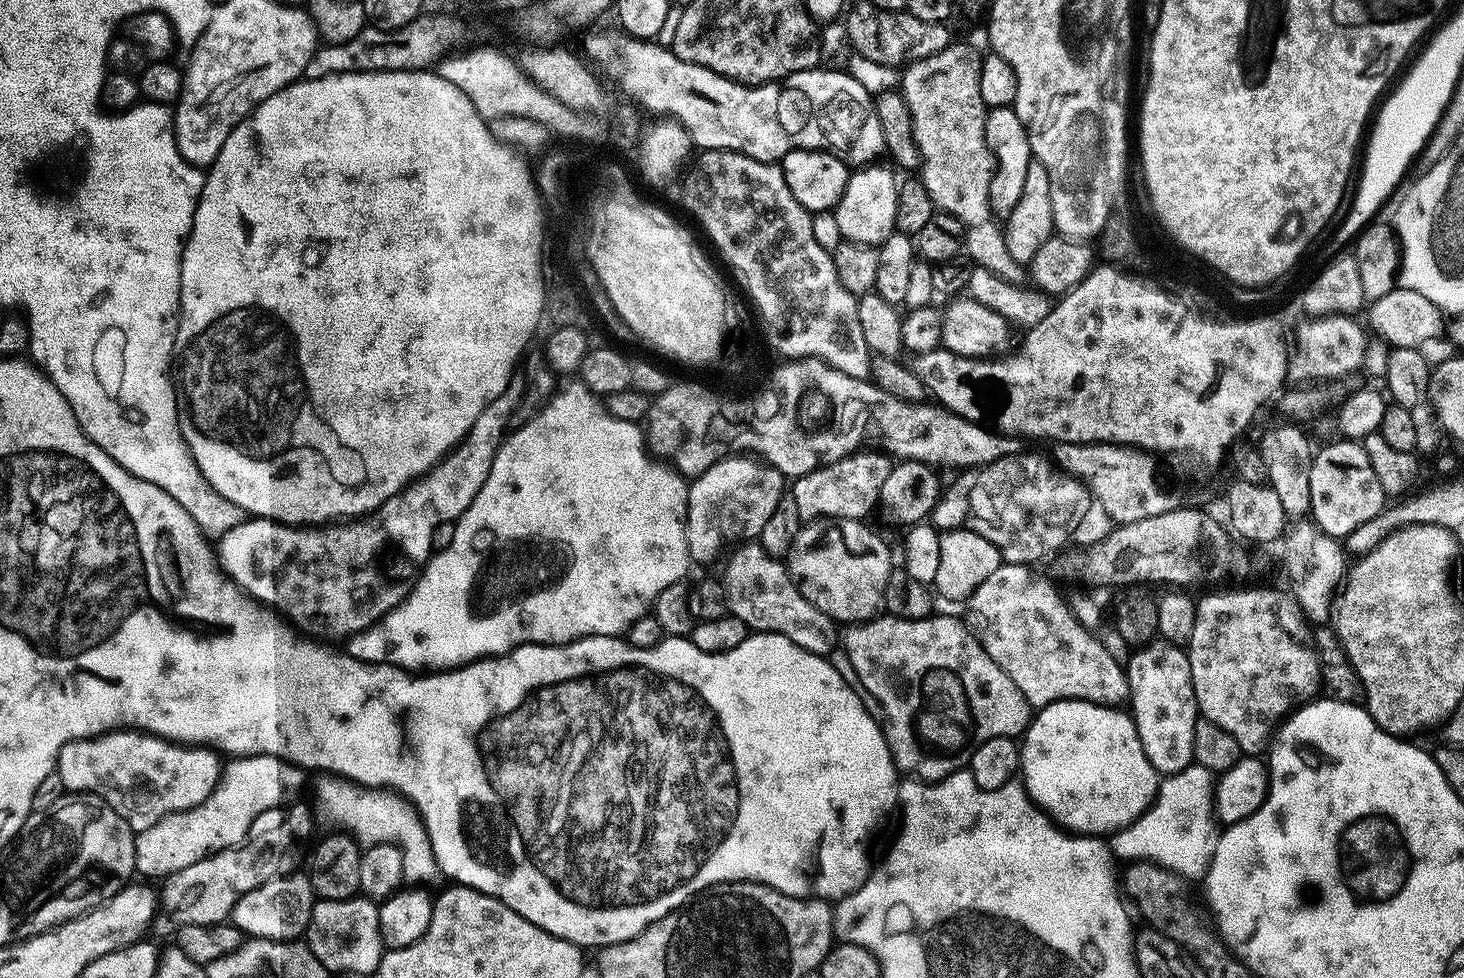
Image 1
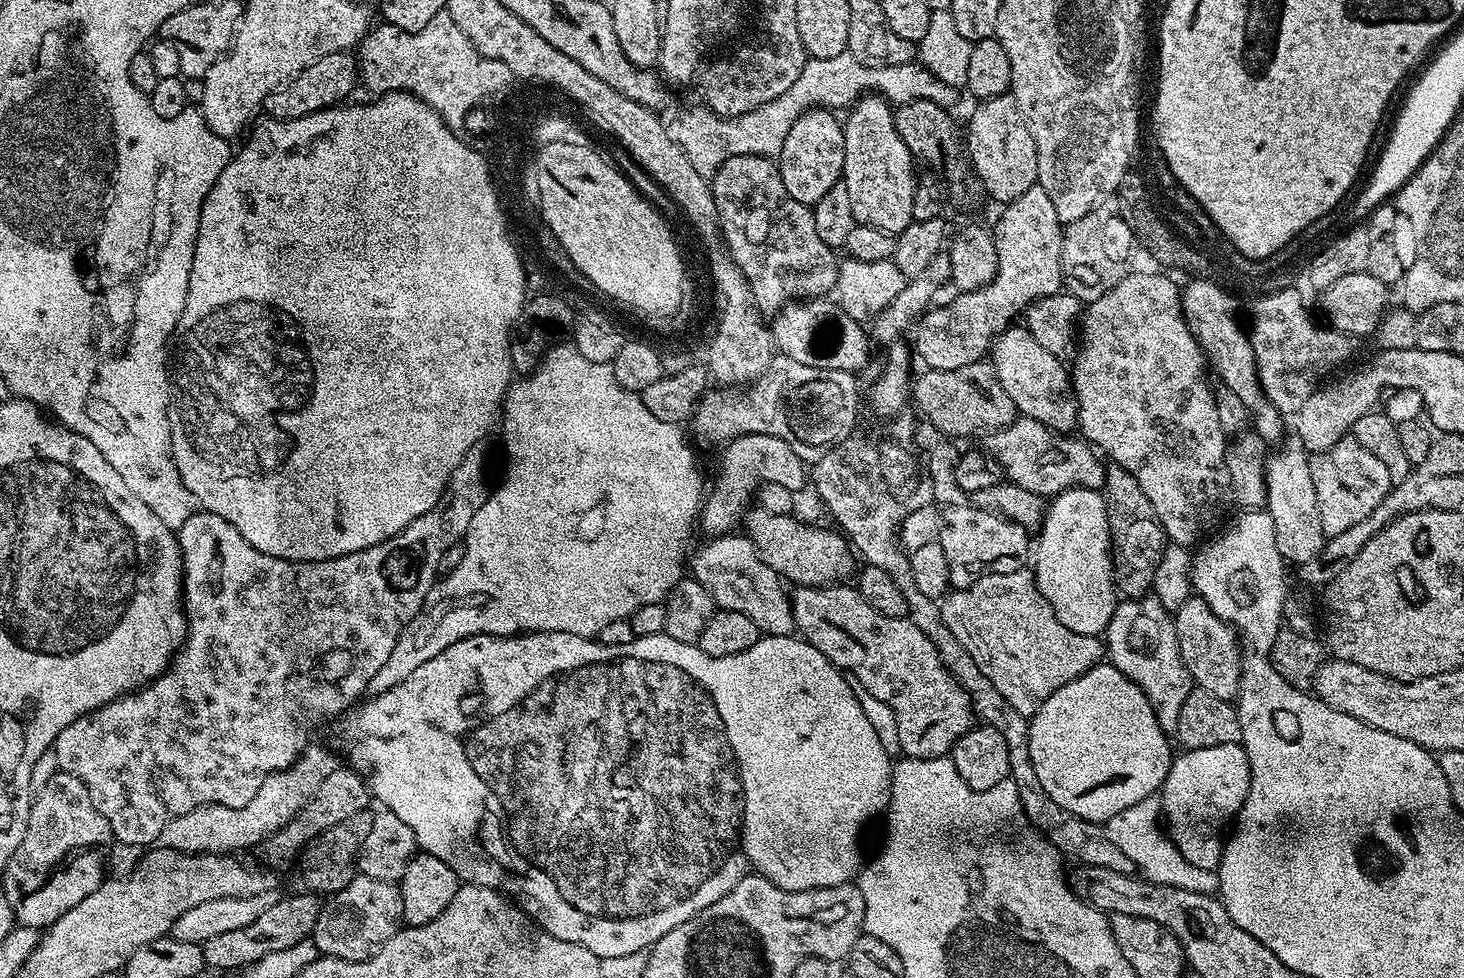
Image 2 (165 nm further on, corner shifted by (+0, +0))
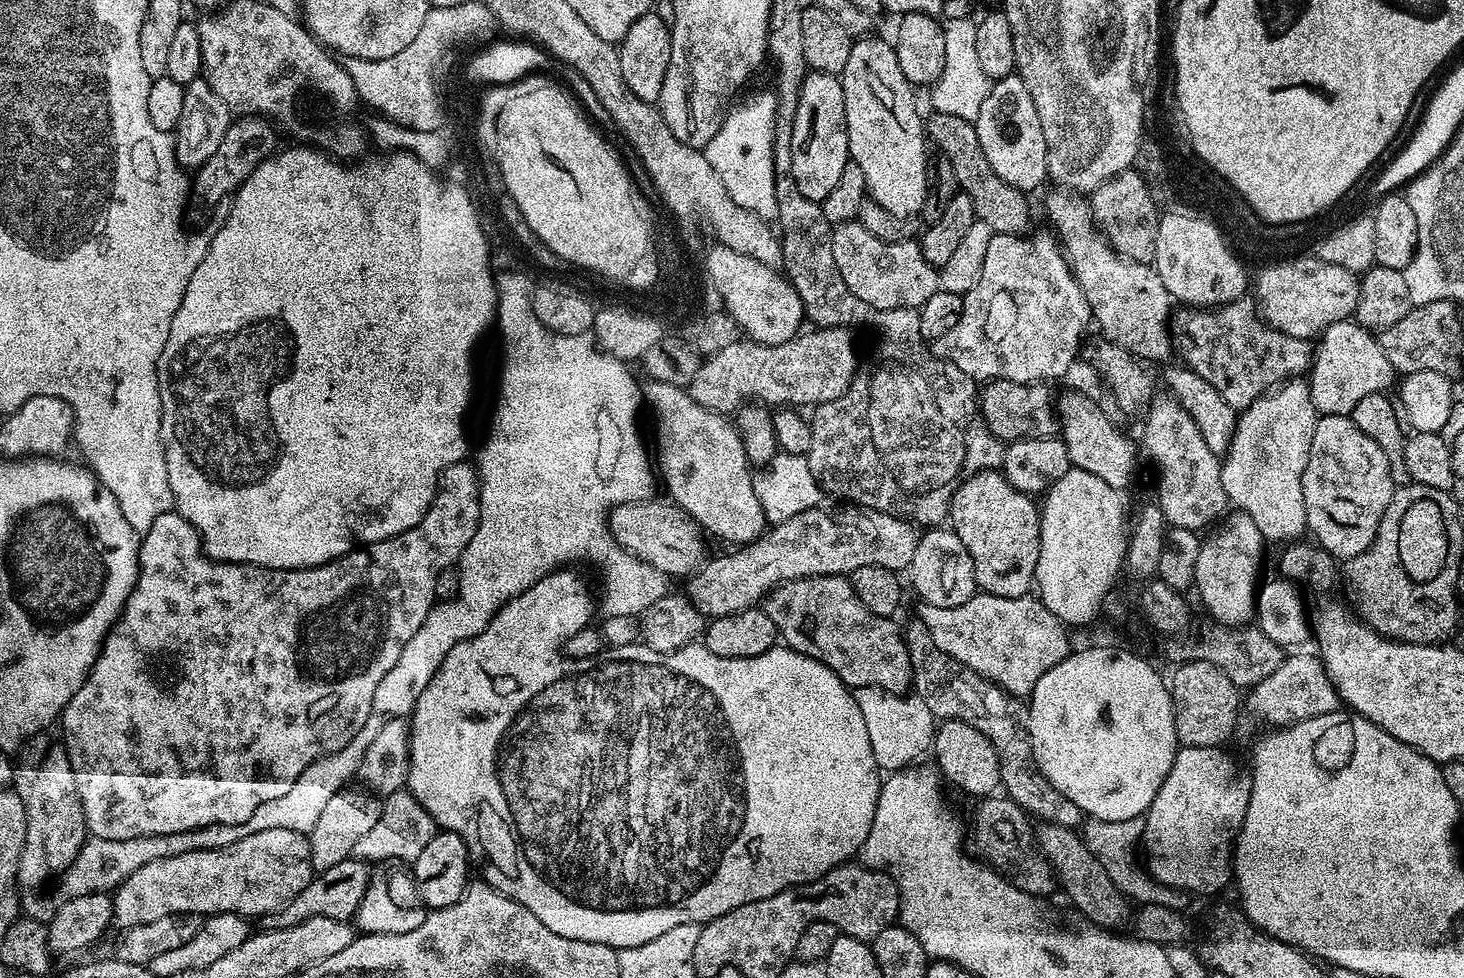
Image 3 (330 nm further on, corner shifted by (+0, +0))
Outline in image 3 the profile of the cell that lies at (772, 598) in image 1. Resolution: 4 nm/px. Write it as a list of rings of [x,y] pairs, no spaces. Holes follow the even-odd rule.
[[[649,498],[638,504],[618,504],[608,513],[608,528],[612,536],[628,552],[640,560],[662,570],[670,578],[693,575],[705,563],[705,533],[690,514],[680,509],[679,504],[667,499]]]

